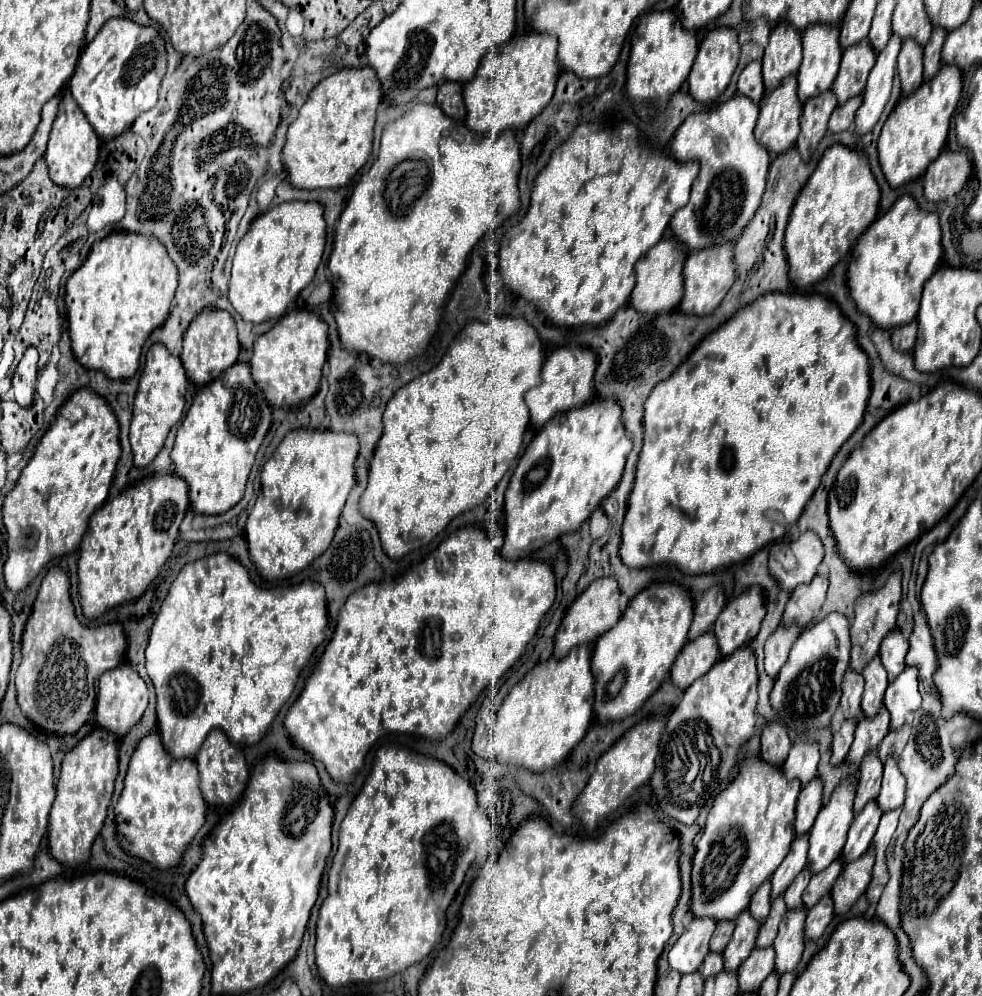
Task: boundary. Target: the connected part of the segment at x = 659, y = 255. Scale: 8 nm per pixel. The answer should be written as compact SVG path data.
M661 238L657 242L657 246L653 246L643 258L639 258L639 262L635 264L635 276L637 276L637 284L633 288L631 294L631 306L637 312L643 314L659 314L659 312L671 312L679 306L681 302L681 294L683 294L683 278L681 278L681 270L685 264L685 250L677 240L667 240Z

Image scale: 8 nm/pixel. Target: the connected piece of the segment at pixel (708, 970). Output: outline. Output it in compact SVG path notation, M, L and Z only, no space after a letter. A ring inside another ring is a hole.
M709 952L707 958L703 960L703 964L699 966L699 974L703 978L709 978L709 976L715 976L723 970L723 956L717 954L717 952Z

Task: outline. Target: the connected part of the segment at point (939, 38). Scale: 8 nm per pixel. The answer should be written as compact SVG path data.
M939 26L933 28L933 34L925 46L925 62L923 62L925 64L925 70L923 70L925 80L933 78L937 74L937 70L941 68L941 48L943 48L945 36L947 36L945 30L941 30Z

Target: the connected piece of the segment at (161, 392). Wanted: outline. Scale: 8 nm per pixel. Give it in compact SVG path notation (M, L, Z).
M161 342L153 344L147 352L145 370L143 370L143 376L139 380L139 388L135 394L135 408L133 408L133 420L131 420L131 432L129 432L135 466L143 468L159 454L171 426L177 424L183 414L187 384L189 380L187 380L187 374L179 356L169 354L167 346Z

